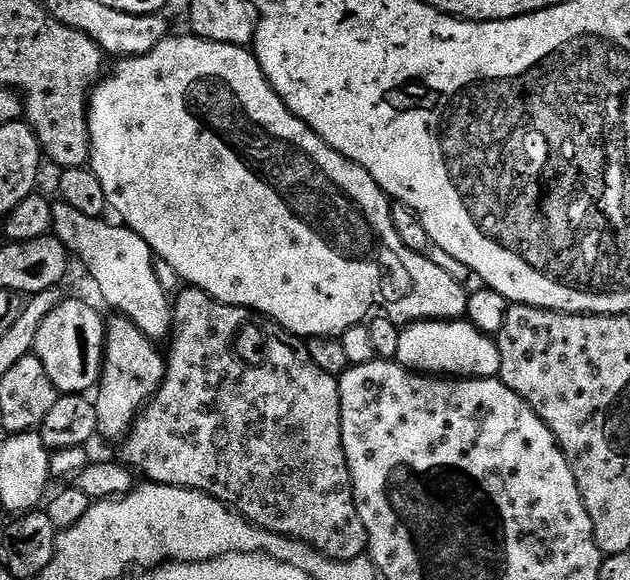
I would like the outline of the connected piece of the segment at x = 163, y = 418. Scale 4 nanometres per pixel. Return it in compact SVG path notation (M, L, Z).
M191 286L177 292L172 306L174 308L174 325L168 340L170 355L168 351L165 356L166 376L161 389L135 417L134 426L121 440L121 462L141 478L143 475L143 480L163 483L169 487L187 487L193 491L202 491L237 511L242 518L253 523L254 526L271 531L274 535L282 535L285 539L299 539L326 559L335 559L337 563L346 563L349 559L363 558L367 554L366 530L364 521L360 521L360 513L354 504L354 486L350 480L348 461L344 457L338 379L324 373L324 369L320 369L320 365L316 365L316 361L310 359L306 344L299 336L293 335L291 331L285 331L279 323L267 319L264 315L259 315L257 311L250 311L246 307L224 305L220 301L208 297L208 293Z

